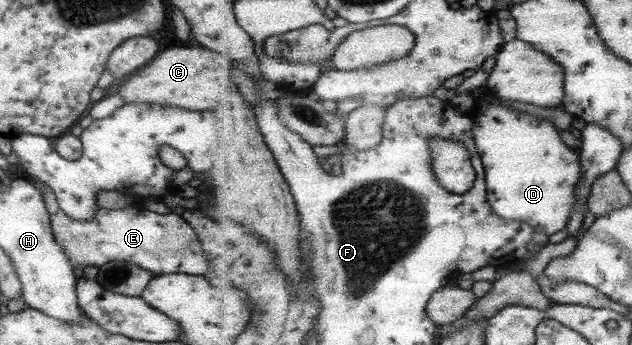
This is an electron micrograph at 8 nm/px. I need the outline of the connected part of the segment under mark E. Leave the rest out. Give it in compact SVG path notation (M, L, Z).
M30 180L41 192L49 214L54 240L66 253L72 268L86 266L100 267L112 260L122 260L134 264L154 276L182 272L194 276L206 276L208 262L197 234L178 214L168 211L160 214L157 211L140 210L138 212L128 205L121 209L99 208L90 220L72 220L58 207L53 192L41 182Z

